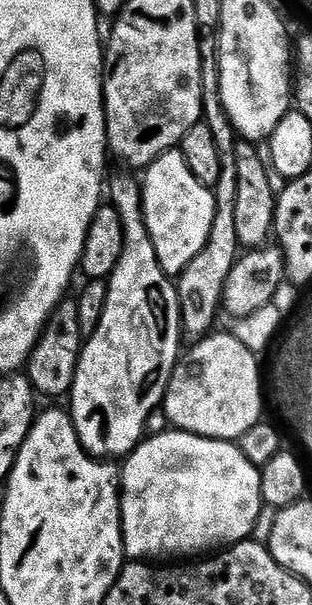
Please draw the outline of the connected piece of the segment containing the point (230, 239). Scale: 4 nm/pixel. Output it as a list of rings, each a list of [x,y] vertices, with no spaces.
[[[205,53],[202,57],[202,105],[203,121],[213,132],[213,139],[217,142],[217,153],[221,160],[221,177],[214,187],[215,215],[213,229],[210,231],[209,241],[205,249],[189,261],[179,276],[177,286],[179,288],[179,321],[184,336],[195,335],[203,337],[212,330],[215,318],[221,315],[223,306],[223,290],[225,281],[233,269],[235,260],[241,254],[236,225],[234,224],[234,210],[237,197],[237,161],[235,145],[237,136],[234,127],[228,120],[224,111],[224,105],[220,97],[220,57],[217,53]]]

